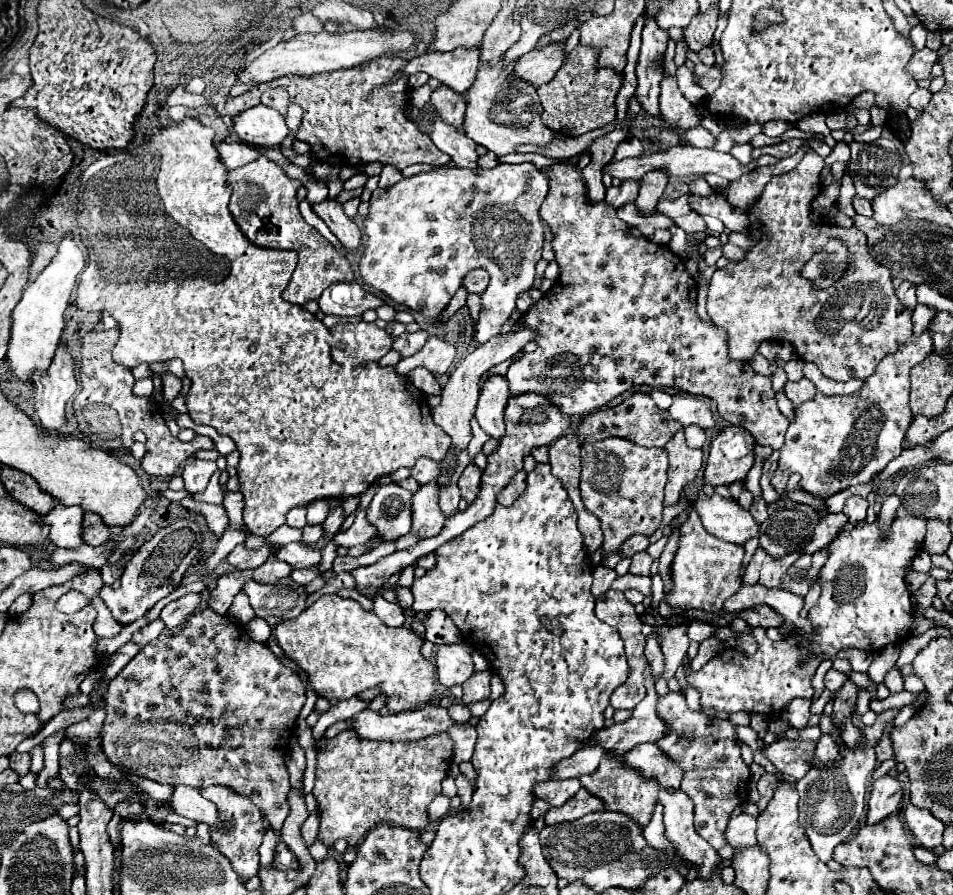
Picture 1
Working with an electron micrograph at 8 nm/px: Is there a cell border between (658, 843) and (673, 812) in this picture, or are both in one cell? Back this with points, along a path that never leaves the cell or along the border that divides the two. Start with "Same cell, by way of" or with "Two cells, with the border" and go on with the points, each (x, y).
Two cells, with the border (659, 802), (663, 807), (664, 835), (670, 841), (670, 845), (673, 846), (676, 855)

